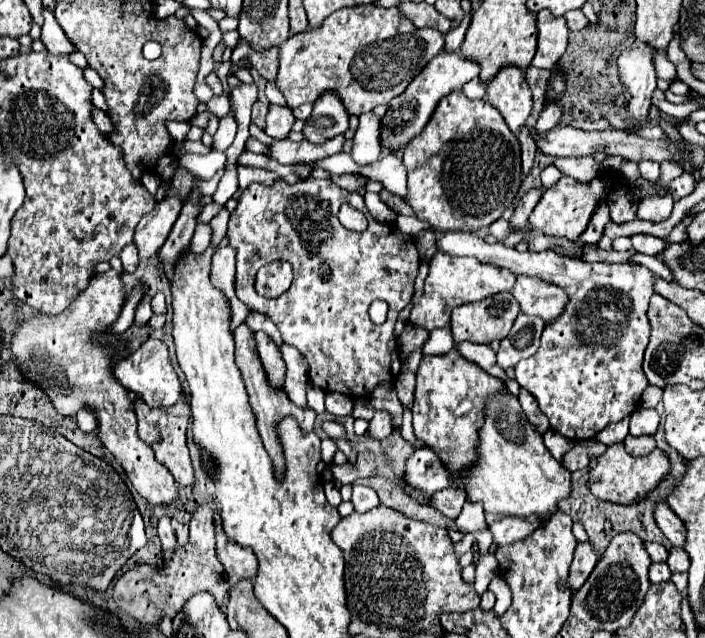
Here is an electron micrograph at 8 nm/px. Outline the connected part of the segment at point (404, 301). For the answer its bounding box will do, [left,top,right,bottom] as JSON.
[227,179,421,397]

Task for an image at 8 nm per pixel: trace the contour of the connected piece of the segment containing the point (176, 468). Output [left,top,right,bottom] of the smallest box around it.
[135,391,193,485]

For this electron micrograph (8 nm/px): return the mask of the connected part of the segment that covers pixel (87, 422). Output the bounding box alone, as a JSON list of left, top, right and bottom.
[75,407,97,433]

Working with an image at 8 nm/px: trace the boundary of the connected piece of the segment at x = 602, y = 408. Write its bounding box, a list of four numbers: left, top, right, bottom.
[437,231,653,441]

